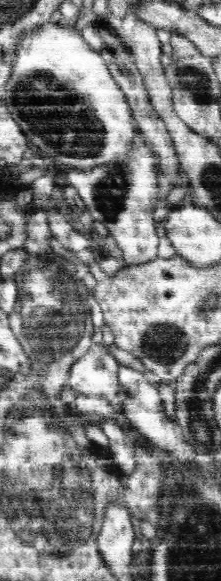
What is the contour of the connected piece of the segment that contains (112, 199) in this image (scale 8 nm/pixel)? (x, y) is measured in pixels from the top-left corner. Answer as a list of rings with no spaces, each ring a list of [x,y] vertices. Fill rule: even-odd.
[[[138,129],[132,147],[132,161],[128,167],[94,167],[88,171],[70,169],[66,173],[68,183],[78,191],[94,220],[108,227],[109,235],[114,237],[123,252],[126,266],[140,266],[158,257],[158,239],[154,222],[154,207],[158,205],[158,173],[156,159],[148,148],[148,142]]]

